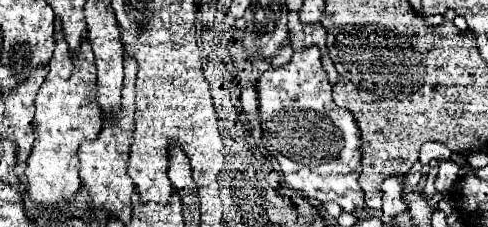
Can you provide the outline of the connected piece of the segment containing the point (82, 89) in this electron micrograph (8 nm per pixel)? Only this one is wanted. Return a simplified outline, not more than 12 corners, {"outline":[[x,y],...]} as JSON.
{"outline":[[88,37],[56,49],[36,95],[28,195],[80,189],[78,147],[102,129]]}

